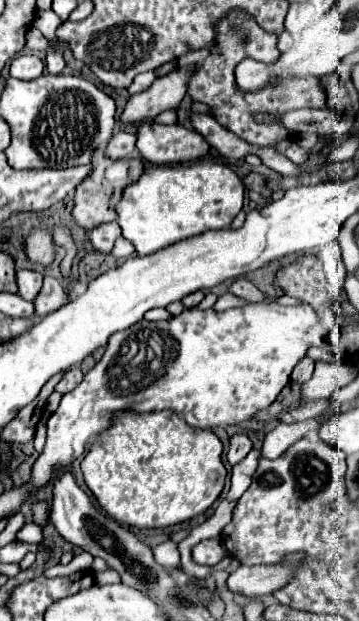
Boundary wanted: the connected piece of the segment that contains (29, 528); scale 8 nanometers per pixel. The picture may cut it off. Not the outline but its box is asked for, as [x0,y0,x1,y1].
[17,524,43,542]

